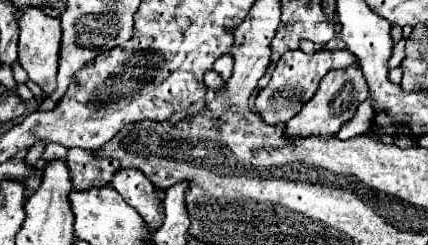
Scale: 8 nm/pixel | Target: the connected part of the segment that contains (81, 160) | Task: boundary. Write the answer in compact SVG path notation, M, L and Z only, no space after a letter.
M79 147L69 149L67 155L69 173L75 189L103 187L111 183L113 173L119 169L119 161L111 157L97 157L95 151L85 151Z

